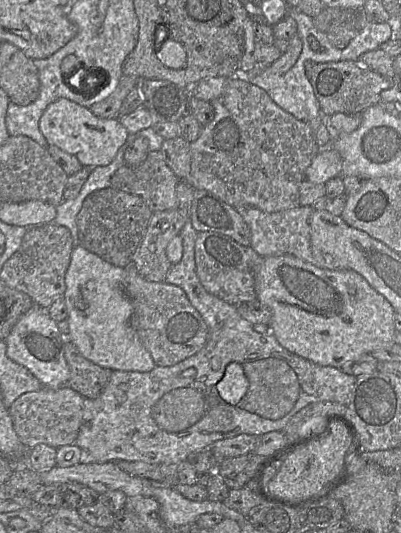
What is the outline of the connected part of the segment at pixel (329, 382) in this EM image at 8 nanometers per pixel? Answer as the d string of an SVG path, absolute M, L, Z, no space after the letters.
M188 218L180 232L180 236L183 240L182 259L179 263L172 265L171 269L166 275L165 282L181 287L186 293L193 307L203 318L208 327L208 339L205 346L194 355L182 360L173 366L156 365L156 367L154 367L154 369L149 372L121 370L112 371L110 379L100 395L95 399L84 399L83 419L78 436L74 443L74 445L81 448L81 463L105 463L125 460L142 461L151 464L180 464L181 462L186 461L189 454L201 451L218 440L233 438L241 434L250 434L260 437L261 435L268 432L282 431L289 420L300 409L311 403L336 402L343 405L348 405L350 393L356 382L355 376L348 375L339 368L315 364L307 359L291 353L278 343L272 333L264 334L256 332L253 329L253 324L242 318L235 306L226 303L220 298L208 293L204 289L196 273L195 240L197 238L197 233L198 232L193 227L191 220Z

